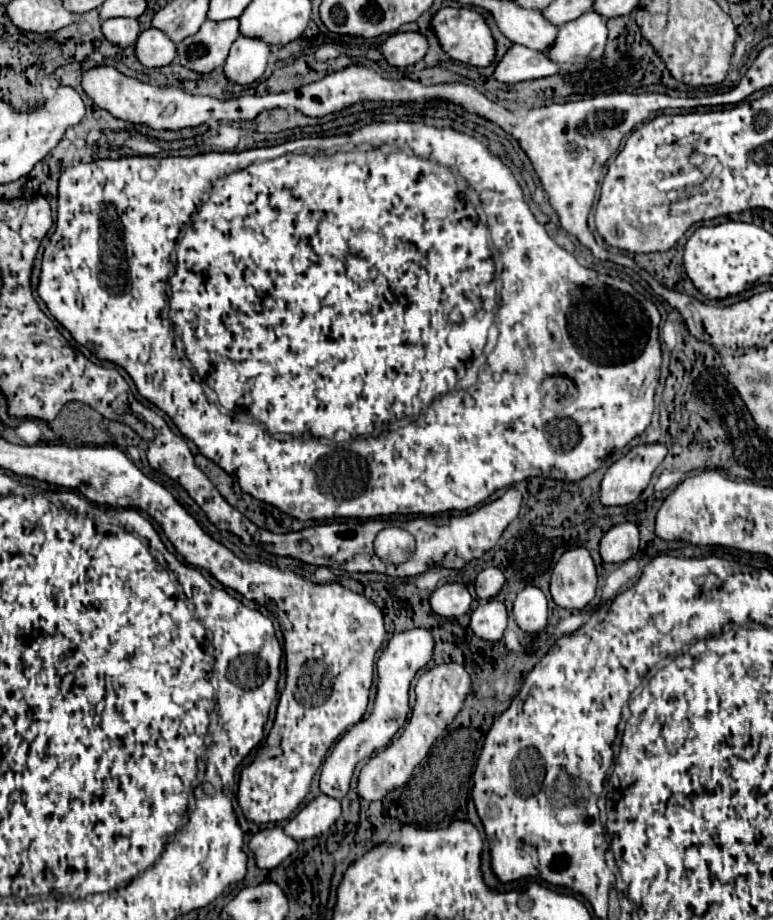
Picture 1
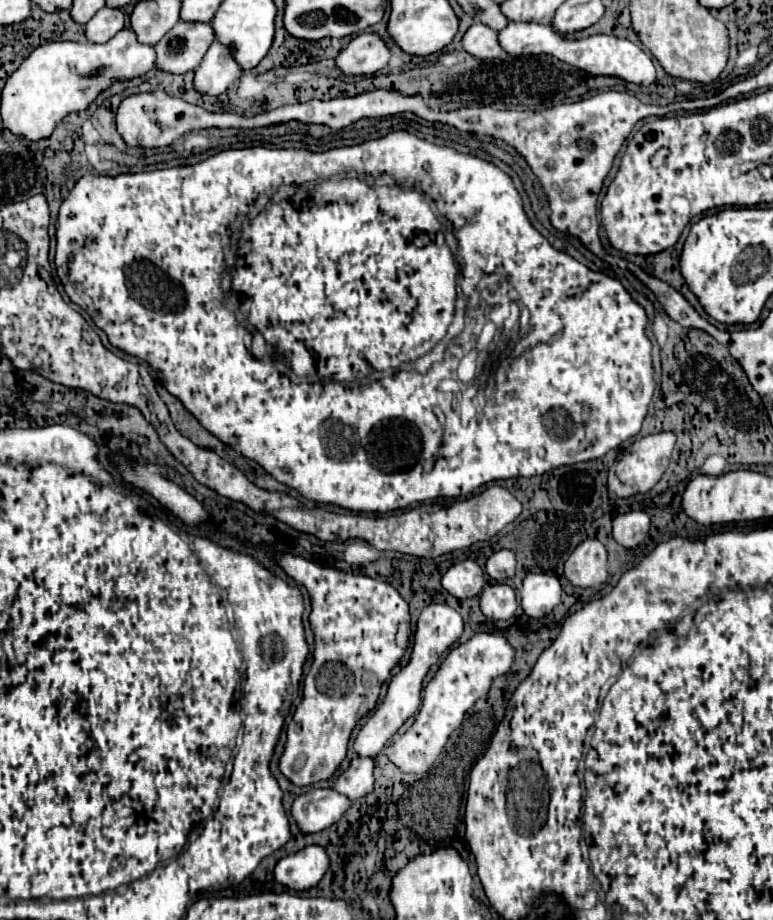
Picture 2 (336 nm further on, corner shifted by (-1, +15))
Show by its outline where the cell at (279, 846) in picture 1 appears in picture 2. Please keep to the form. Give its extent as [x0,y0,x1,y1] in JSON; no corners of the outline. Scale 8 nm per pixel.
[291,789,351,833]

